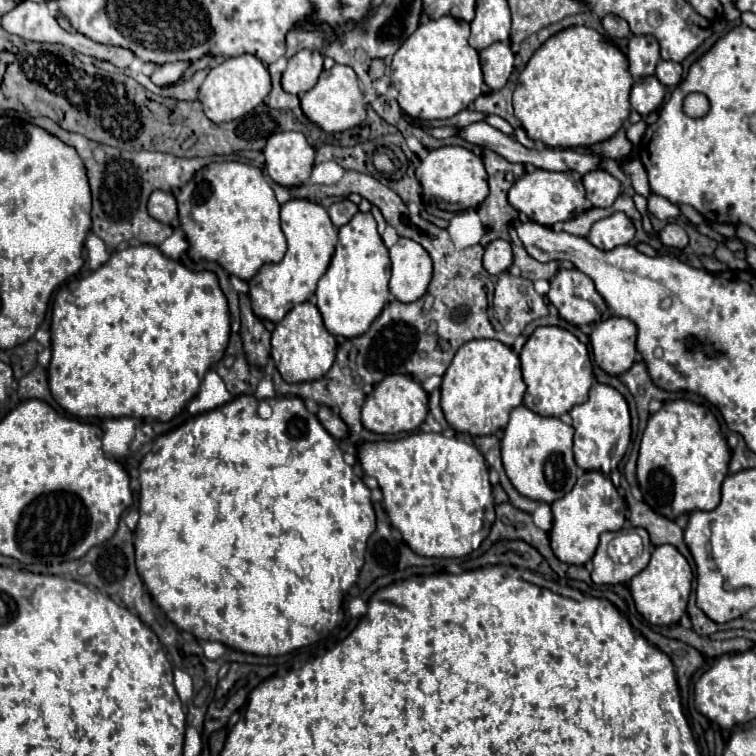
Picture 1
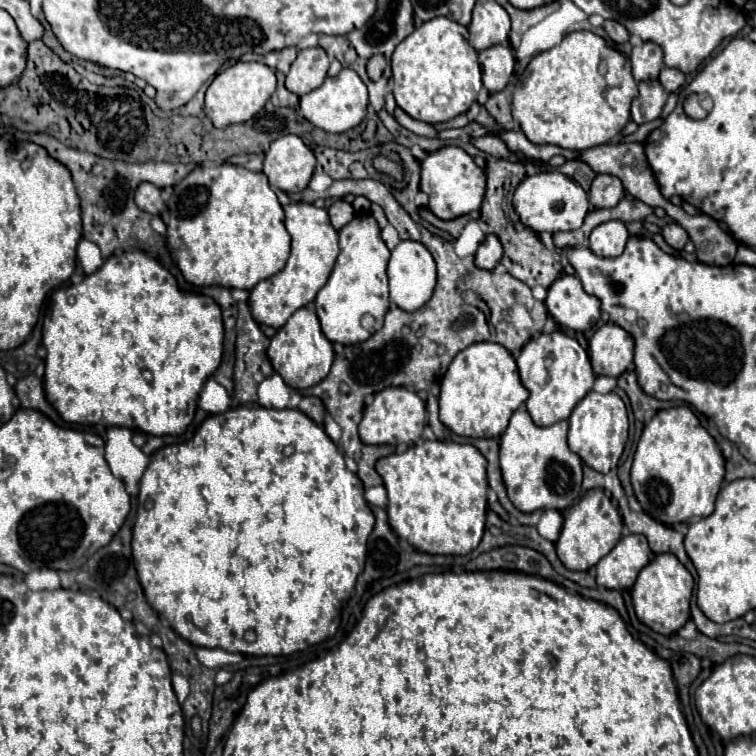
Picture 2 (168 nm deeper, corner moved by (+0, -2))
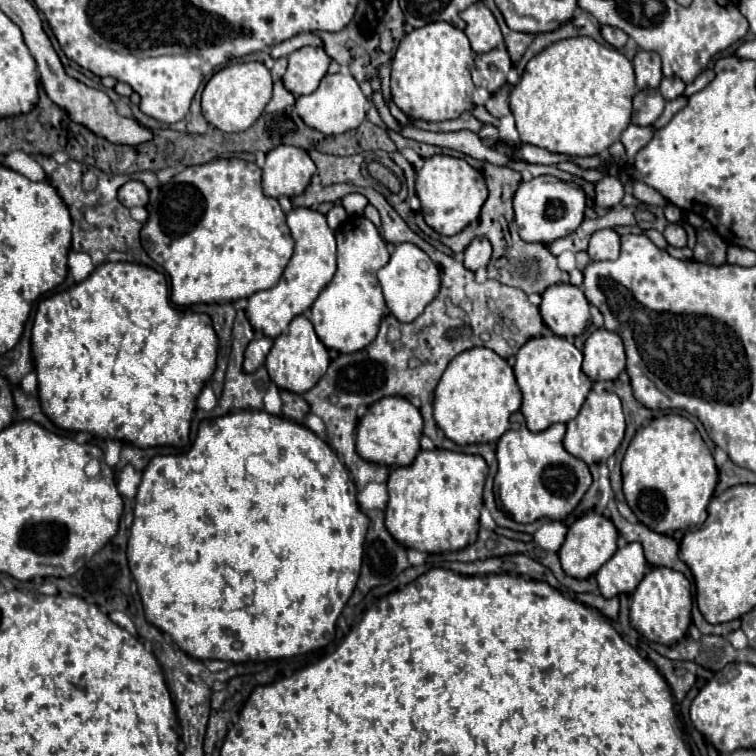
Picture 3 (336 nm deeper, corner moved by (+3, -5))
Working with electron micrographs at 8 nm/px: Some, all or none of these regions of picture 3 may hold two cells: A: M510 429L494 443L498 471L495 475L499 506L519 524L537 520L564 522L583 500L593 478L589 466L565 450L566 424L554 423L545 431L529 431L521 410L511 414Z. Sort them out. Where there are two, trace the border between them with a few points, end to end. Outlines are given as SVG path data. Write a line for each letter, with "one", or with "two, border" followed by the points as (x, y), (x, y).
A: one

